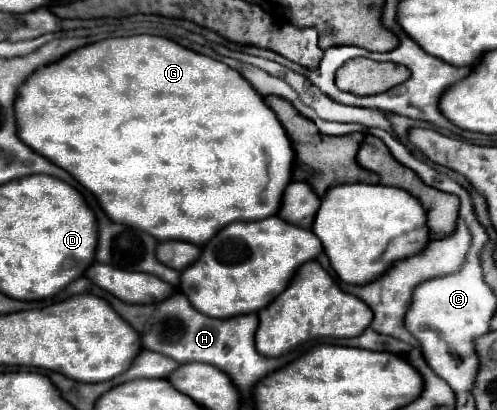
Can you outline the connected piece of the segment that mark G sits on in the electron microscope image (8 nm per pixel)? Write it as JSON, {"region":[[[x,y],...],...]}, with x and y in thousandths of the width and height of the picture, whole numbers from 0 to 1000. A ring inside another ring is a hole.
{"region":[[[322,88],[213,93],[165,112],[161,122],[145,122],[145,132],[133,132],[129,141],[121,141],[121,151],[105,151],[72,171],[72,180],[60,180],[56,200],[40,210],[40,229],[32,234],[32,327],[52,356],[60,356],[113,405],[129,410],[137,424],[145,424],[153,444],[185,468],[217,532],[225,532],[225,541],[274,551],[306,571],[314,585],[370,585],[394,600],[410,600],[431,571],[475,537],[531,537],[539,527],[551,527],[563,507],[563,478],[584,449],[584,405],[592,385],[588,351],[559,288],[531,254],[527,234],[475,171]]]}

